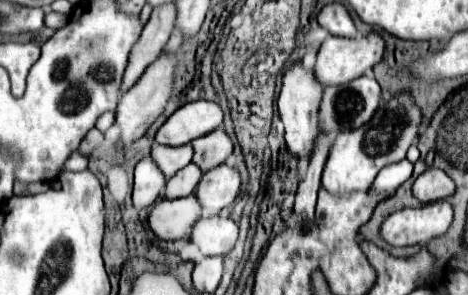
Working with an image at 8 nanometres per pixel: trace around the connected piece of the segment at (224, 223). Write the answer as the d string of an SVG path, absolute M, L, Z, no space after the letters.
M200 217L188 233L188 241L208 257L226 255L234 247L236 239L238 225L230 217Z

